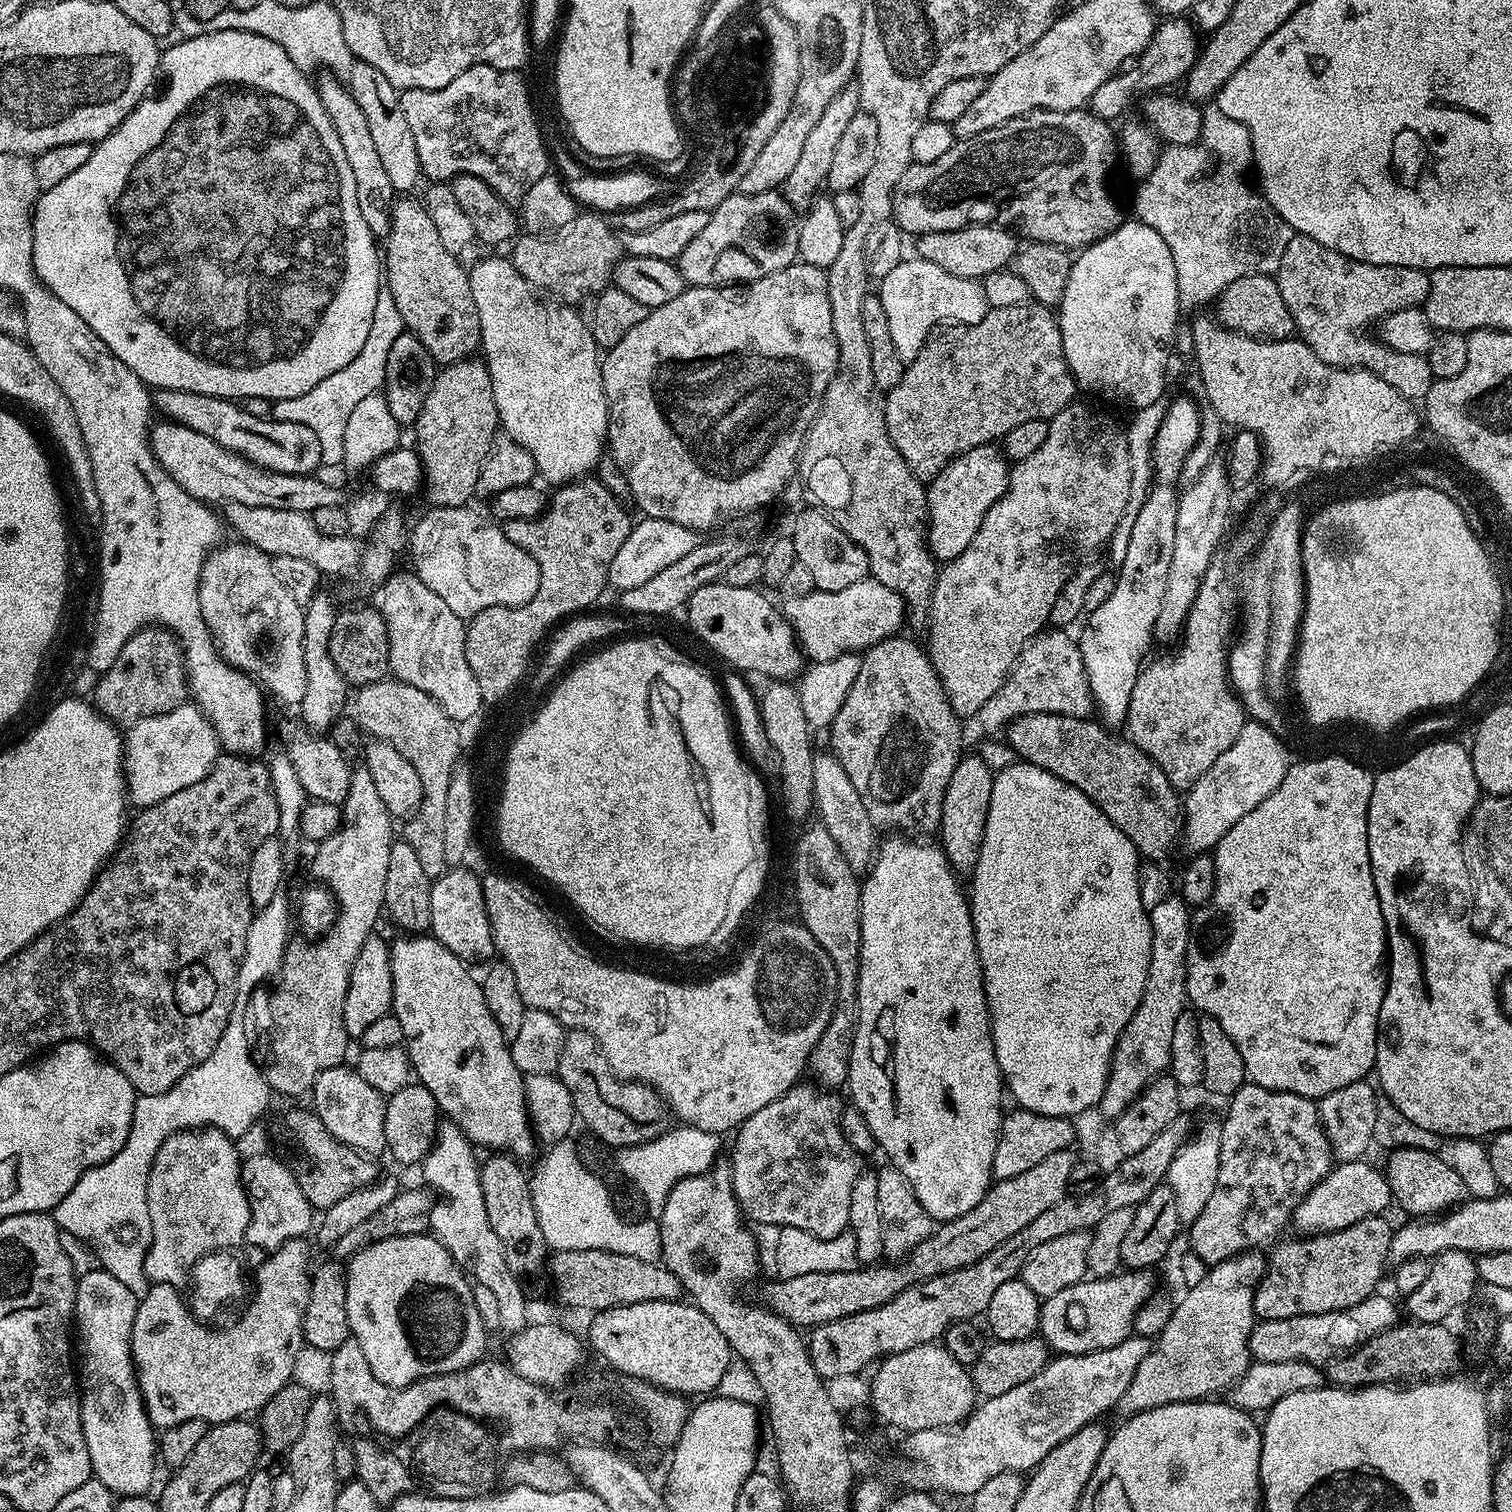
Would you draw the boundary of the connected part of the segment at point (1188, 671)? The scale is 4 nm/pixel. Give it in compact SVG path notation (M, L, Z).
M1214 562L1210 570L1206 570L1206 578L1198 590L1198 598L1194 598L1194 606L1190 606L1190 614L1184 623L1183 633L1175 645L1176 652L1169 656L1160 656L1157 660L1149 659L1141 667L1138 678L1134 682L1134 694L1130 694L1130 706L1126 717L1127 735L1133 744L1139 746L1149 758L1170 778L1170 782L1177 790L1193 788L1234 746L1234 738L1244 728L1246 713L1244 705L1232 688L1232 682L1228 679L1228 653L1224 648L1224 639L1228 636L1228 612L1224 609L1224 574L1221 565Z

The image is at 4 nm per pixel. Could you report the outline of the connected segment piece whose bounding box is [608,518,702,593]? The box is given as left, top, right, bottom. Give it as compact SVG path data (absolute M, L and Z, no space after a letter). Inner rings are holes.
M647 518L633 523L632 533L622 542L618 554L614 554L614 562L610 562L608 583L617 593L633 590L636 586L645 585L654 574L661 573L666 566L673 565L685 557L701 542L702 536L697 529L678 526L678 522L665 520L649 520Z

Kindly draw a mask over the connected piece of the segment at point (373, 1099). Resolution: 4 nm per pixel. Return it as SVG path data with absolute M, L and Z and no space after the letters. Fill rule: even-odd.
M352 1066L322 1070L310 1093L311 1107L326 1130L338 1142L365 1154L383 1153L385 1096L372 1086Z

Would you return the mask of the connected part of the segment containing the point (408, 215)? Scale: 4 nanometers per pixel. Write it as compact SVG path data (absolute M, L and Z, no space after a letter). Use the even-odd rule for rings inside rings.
M412 198L393 199L390 209L390 230L382 244L386 290L394 294L405 329L430 350L437 365L469 359L475 353L472 351L481 347L478 306L474 306L474 294L470 290L469 269L460 265L460 256L450 254L442 246L423 203L408 199Z

